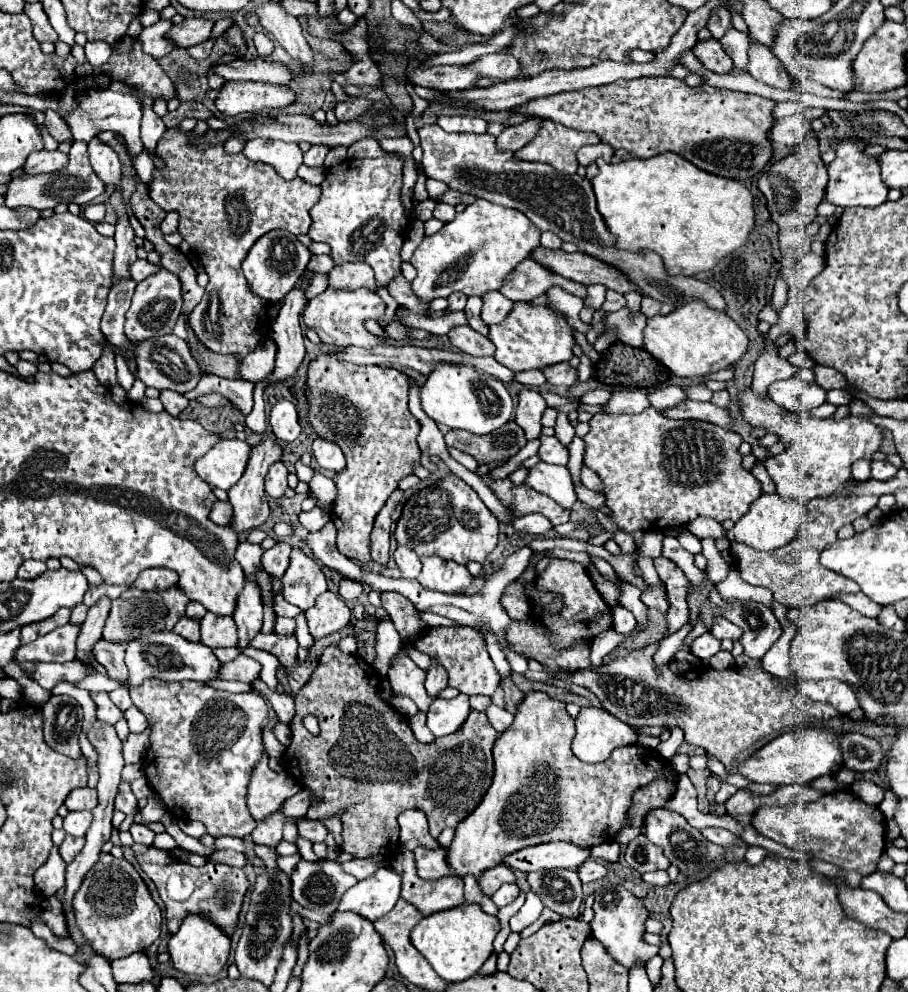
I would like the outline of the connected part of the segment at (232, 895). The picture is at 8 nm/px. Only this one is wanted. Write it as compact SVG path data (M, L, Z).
M148 849L146 853L136 857L142 871L156 883L156 889L160 891L160 897L166 903L170 933L176 933L184 917L190 913L208 915L214 923L224 925L226 927L224 931L228 931L230 935L234 933L242 899L248 889L248 879L242 869L234 869L234 867L212 863L212 861L208 861L204 867L192 867L190 863L182 863L170 853L160 849Z

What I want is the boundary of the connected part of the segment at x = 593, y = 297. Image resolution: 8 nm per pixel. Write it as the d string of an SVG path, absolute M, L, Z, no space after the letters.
M590 285L588 287L588 297L586 297L588 305L592 305L594 309L600 309L600 305L604 301L604 291L606 291L604 285Z

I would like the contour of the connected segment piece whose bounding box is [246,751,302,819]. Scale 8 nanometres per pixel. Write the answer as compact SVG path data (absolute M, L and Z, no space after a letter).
M262 753L260 763L250 773L246 805L254 819L264 819L266 815L280 811L280 803L292 797L302 787L282 773L276 773L268 767L268 753Z

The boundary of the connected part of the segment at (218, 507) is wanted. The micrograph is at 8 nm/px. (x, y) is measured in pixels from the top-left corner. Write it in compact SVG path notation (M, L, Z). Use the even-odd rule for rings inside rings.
M216 501L214 507L212 507L212 513L210 513L210 519L212 519L216 525L230 527L230 525L232 525L232 519L234 519L232 505L230 505L228 501Z

